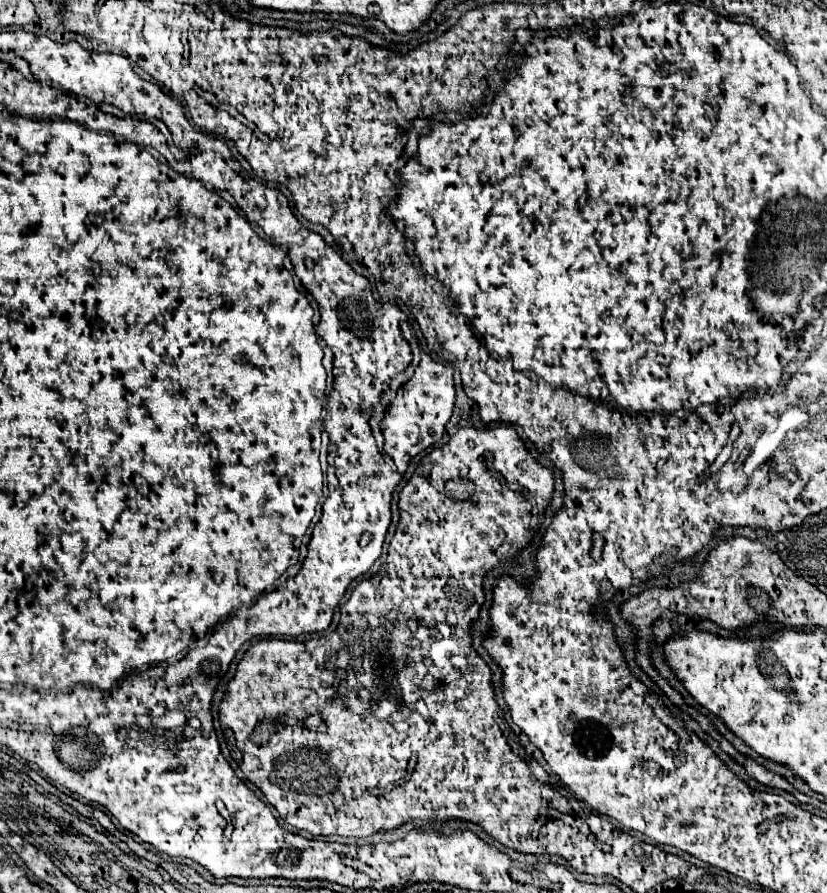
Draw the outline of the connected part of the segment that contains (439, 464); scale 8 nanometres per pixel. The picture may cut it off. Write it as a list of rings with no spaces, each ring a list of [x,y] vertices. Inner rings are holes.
[[[500,426],[490,430],[460,428],[448,440],[448,444],[434,448],[426,458],[422,458],[410,482],[402,488],[398,500],[400,522],[388,546],[388,558],[386,564],[382,566],[384,576],[380,586],[386,596],[396,596],[396,600],[404,598],[412,600],[418,624],[426,624],[429,629],[437,630],[439,618],[444,618],[446,612],[454,612],[458,618],[456,628],[466,632],[470,620],[478,616],[478,610],[484,602],[482,594],[484,572],[494,568],[502,558],[514,556],[516,550],[524,548],[532,540],[534,528],[530,528],[528,524],[530,504],[524,500],[522,490],[527,488],[530,494],[534,494],[537,505],[543,505],[543,509],[546,509],[553,495],[554,478],[548,468],[538,466],[538,462],[530,458],[522,442],[514,440],[520,438],[512,426]]]

